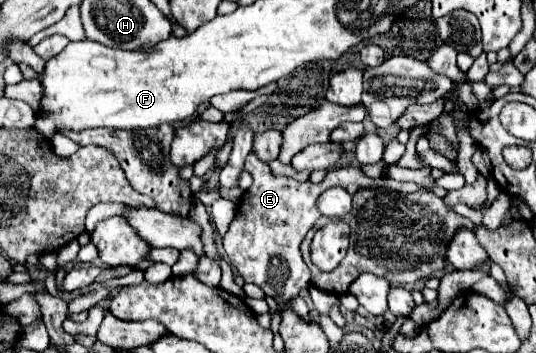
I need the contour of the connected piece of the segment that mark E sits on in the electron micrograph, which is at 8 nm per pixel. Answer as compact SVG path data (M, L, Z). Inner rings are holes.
M253 153L247 155L245 169L253 175L253 185L241 197L237 215L231 221L227 233L223 235L223 247L225 247L225 253L229 257L229 263L237 269L237 273L245 279L245 283L259 285L265 291L265 295L273 297L279 305L285 305L289 299L297 297L303 287L311 285L311 273L301 257L299 245L319 217L319 211L315 207L315 199L325 189L335 187L335 185L347 185L347 191L353 193L353 191L365 189L365 187L371 187L371 189L385 187L389 191L399 191L399 193L433 191L440 198L443 198L448 192L440 187L427 189L427 187L421 187L421 185L411 183L411 181L409 183L393 181L389 177L367 179L367 175L357 167L333 169L317 185L297 183L293 179L275 179L273 175L269 175L267 163L259 161Z

